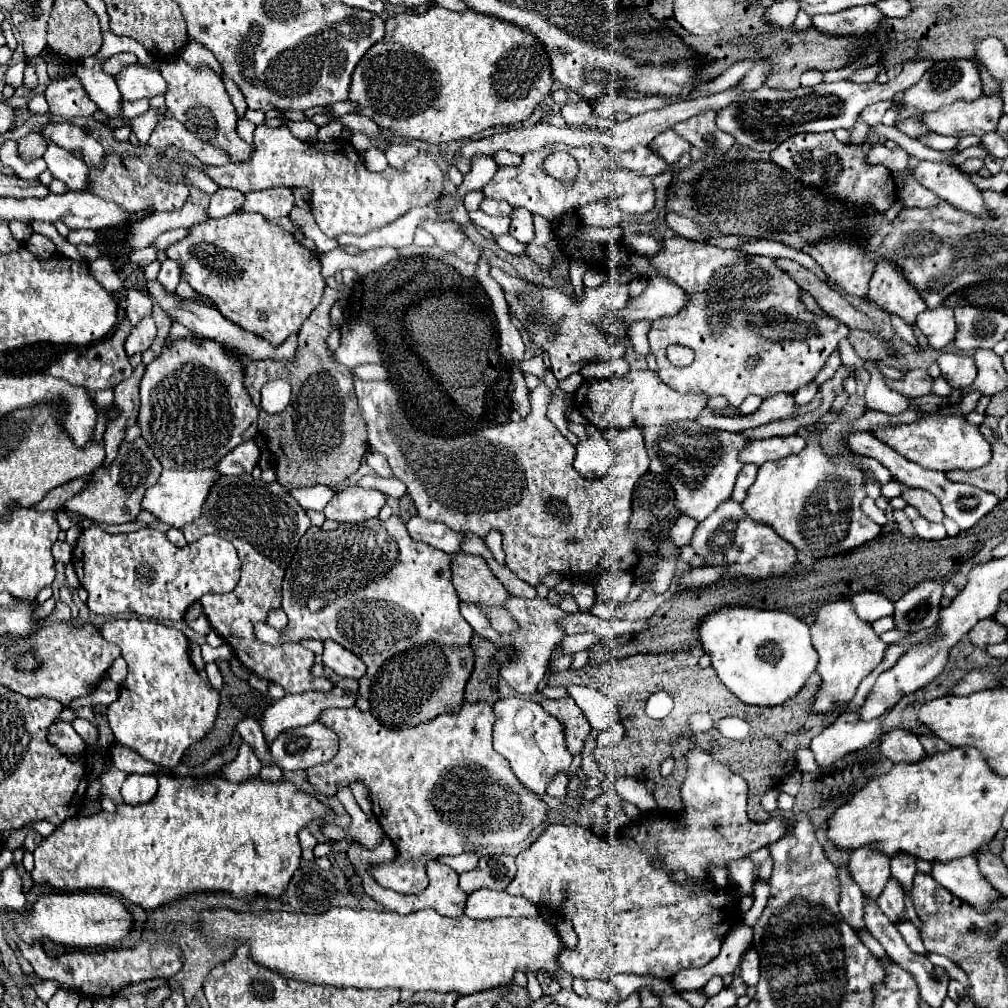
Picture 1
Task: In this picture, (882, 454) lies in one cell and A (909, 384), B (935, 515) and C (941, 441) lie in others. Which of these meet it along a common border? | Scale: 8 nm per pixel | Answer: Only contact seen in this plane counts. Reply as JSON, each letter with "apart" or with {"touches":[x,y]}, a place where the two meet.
{"A":"apart","B":{"touches":[931,494]},"C":{"touches":[903,455]}}

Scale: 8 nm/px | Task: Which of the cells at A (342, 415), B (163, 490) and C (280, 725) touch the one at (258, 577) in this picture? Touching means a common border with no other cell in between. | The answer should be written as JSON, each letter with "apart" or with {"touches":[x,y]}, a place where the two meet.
{"A":{"touches":[283,485]},"B":{"touches":[203,503]},"C":{"touches":[312,690]}}

